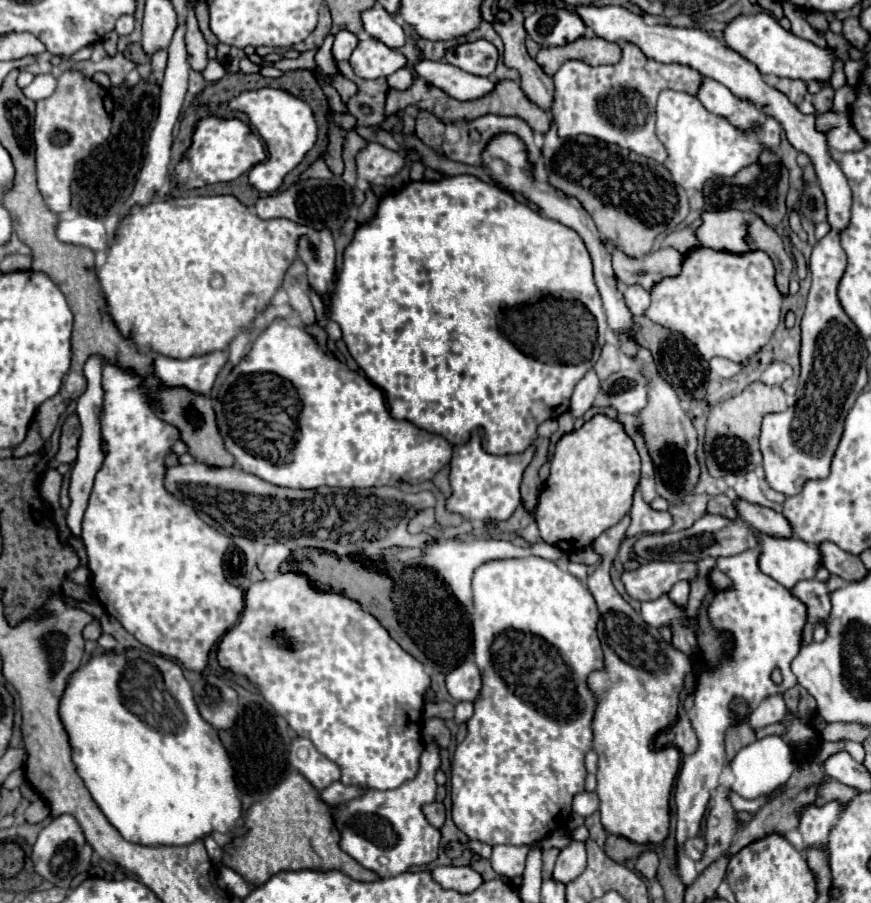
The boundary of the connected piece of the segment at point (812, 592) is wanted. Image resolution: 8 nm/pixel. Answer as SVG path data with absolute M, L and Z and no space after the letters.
M830 574L830 578L826 582L820 582L816 578L800 580L800 584L796 584L796 588L790 590L792 596L796 596L808 608L806 624L804 624L804 630L802 630L802 644L810 644L814 628L818 624L828 622L828 612L832 610L830 594L834 590L842 588L842 586L844 586L844 580L840 580L840 576Z

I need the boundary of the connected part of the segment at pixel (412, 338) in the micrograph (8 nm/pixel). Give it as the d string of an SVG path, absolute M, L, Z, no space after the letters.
M452 176L438 182L410 182L400 192L386 196L378 206L376 216L356 228L354 240L344 250L344 264L336 294L332 296L330 318L340 324L348 352L364 370L368 380L386 394L390 412L396 420L408 420L422 430L440 434L454 446L466 444L468 436L480 430L486 438L486 452L492 452L494 456L520 454L528 450L538 440L536 428L544 420L558 418L568 410L574 386L600 356L600 324L606 324L600 294L592 276L590 252L584 240L572 228L544 218L530 206L518 202L512 194L502 192L494 184L486 184L476 176Z

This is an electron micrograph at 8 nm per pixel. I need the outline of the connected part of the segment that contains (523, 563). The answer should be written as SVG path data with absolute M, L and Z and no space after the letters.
M522 558L522 560L496 560L482 564L472 578L472 592L474 592L474 612L472 612L472 632L474 632L474 660L482 674L482 690L480 696L476 696L474 702L474 714L466 722L468 732L466 738L456 746L454 758L452 758L452 774L450 774L450 794L452 794L452 820L454 824L470 838L480 840L490 846L494 844L536 844L542 838L550 836L556 830L562 830L572 812L572 798L576 792L584 790L584 756L592 750L592 716L596 712L596 696L588 688L588 676L594 670L604 668L604 656L602 646L596 634L598 624L598 608L596 600L590 594L590 590L574 578L570 572L562 570L550 560L544 558Z

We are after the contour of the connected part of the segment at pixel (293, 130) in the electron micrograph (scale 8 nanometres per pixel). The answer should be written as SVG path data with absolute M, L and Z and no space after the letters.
M260 88L240 94L238 98L230 100L228 104L232 110L246 112L252 126L258 130L262 140L266 142L268 156L264 162L256 164L248 172L250 184L260 192L274 192L280 188L282 178L300 164L304 154L314 146L316 142L316 120L312 114L312 108L298 96L292 96L286 90L280 88Z

